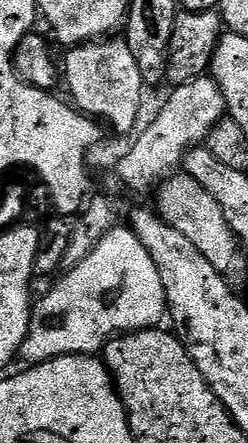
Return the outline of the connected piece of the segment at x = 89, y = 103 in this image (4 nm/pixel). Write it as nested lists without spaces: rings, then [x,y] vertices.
[[[100,39],[74,46],[68,52],[71,54],[67,57],[67,65],[65,61],[65,89],[67,85],[71,92],[70,100],[88,118],[98,119],[107,125],[109,123],[115,128],[116,134],[127,135],[137,123],[137,111],[145,82],[126,40],[115,40]]]

